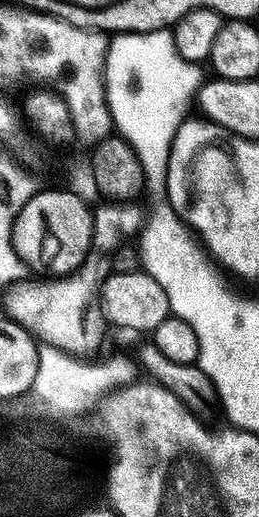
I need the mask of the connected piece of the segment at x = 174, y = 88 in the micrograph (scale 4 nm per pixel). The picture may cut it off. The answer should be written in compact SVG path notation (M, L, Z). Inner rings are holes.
M171 29L152 30L148 34L130 34L120 32L108 43L108 55L104 61L104 91L108 101L108 110L113 119L128 118L126 137L131 146L135 147L136 155L142 160L145 179L168 177L168 161L170 148L178 128L186 121L184 105L193 101L201 85L201 67L194 62L188 62L178 52L176 35Z

